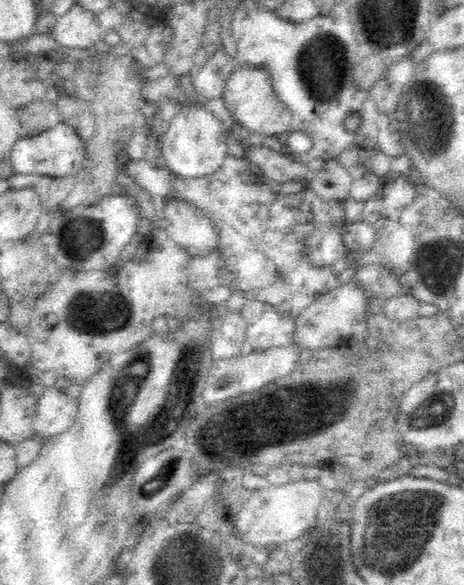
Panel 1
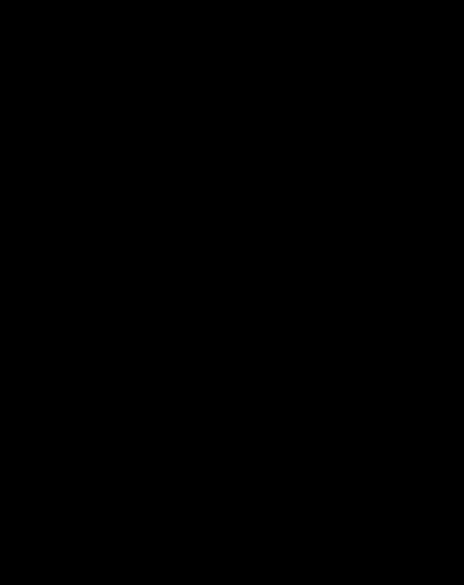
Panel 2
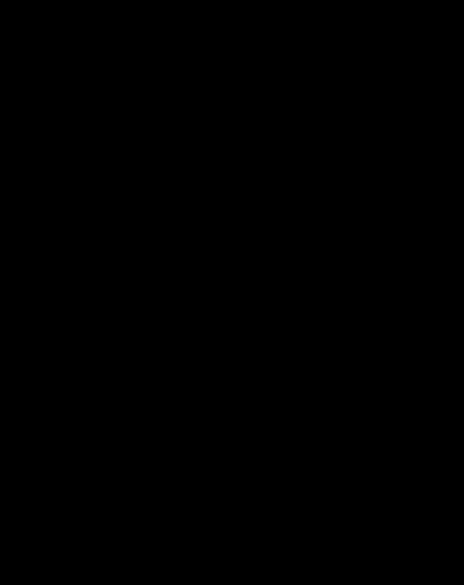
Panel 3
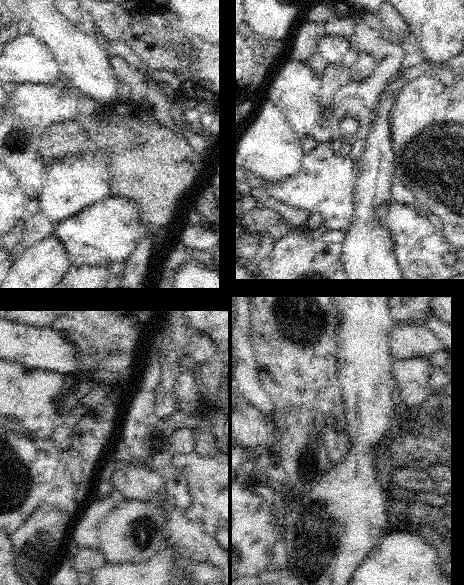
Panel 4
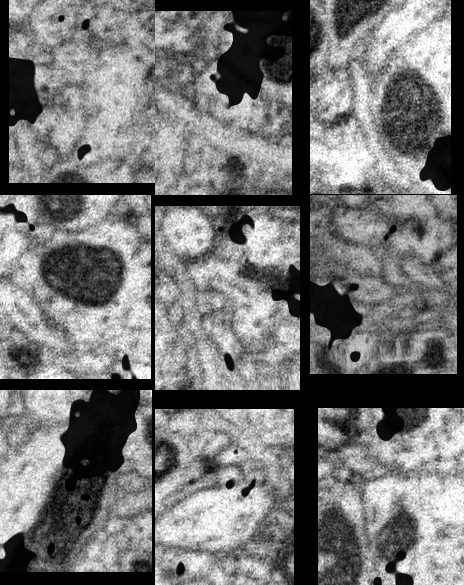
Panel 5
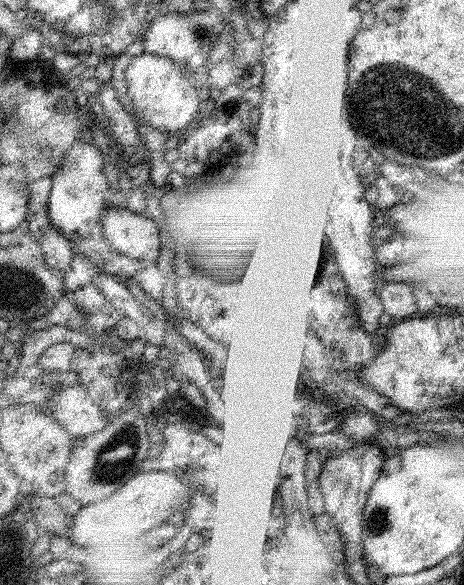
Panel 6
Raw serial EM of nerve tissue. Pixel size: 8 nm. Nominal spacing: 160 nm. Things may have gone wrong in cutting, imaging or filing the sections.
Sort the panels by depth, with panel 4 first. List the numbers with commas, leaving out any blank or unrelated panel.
4, 6, 5, 1

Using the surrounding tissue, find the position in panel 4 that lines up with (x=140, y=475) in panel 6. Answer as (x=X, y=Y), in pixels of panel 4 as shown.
(x=177, y=534)

